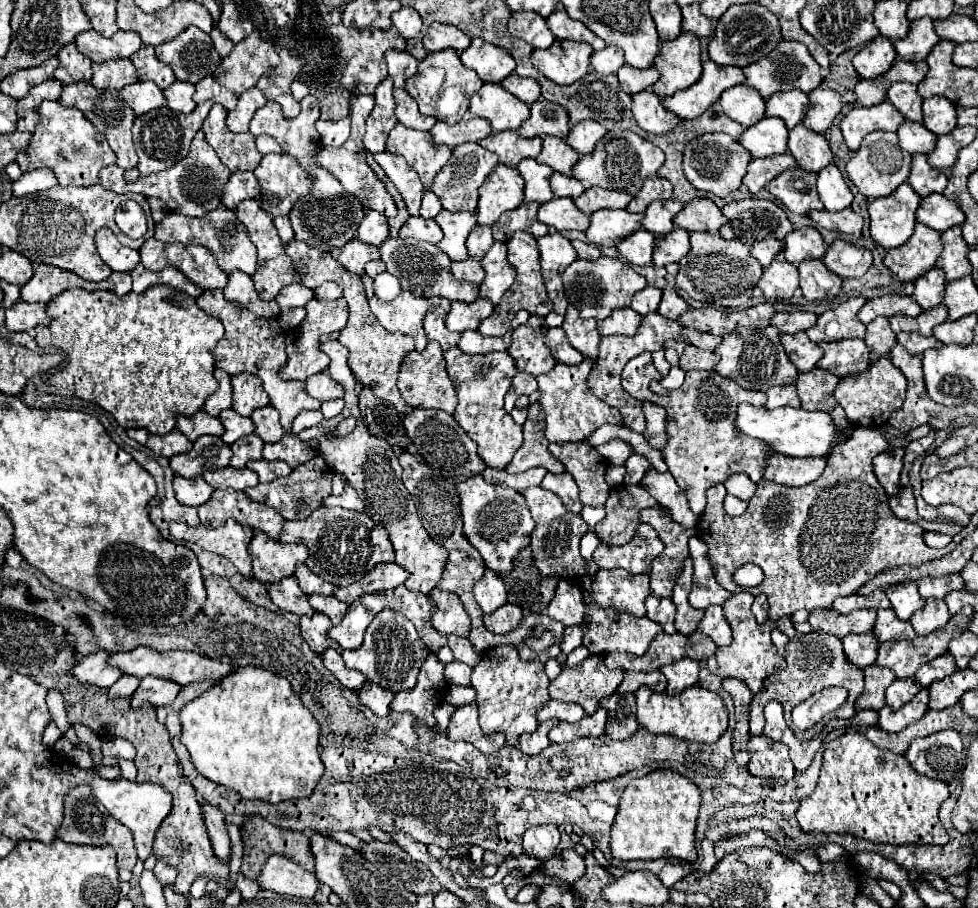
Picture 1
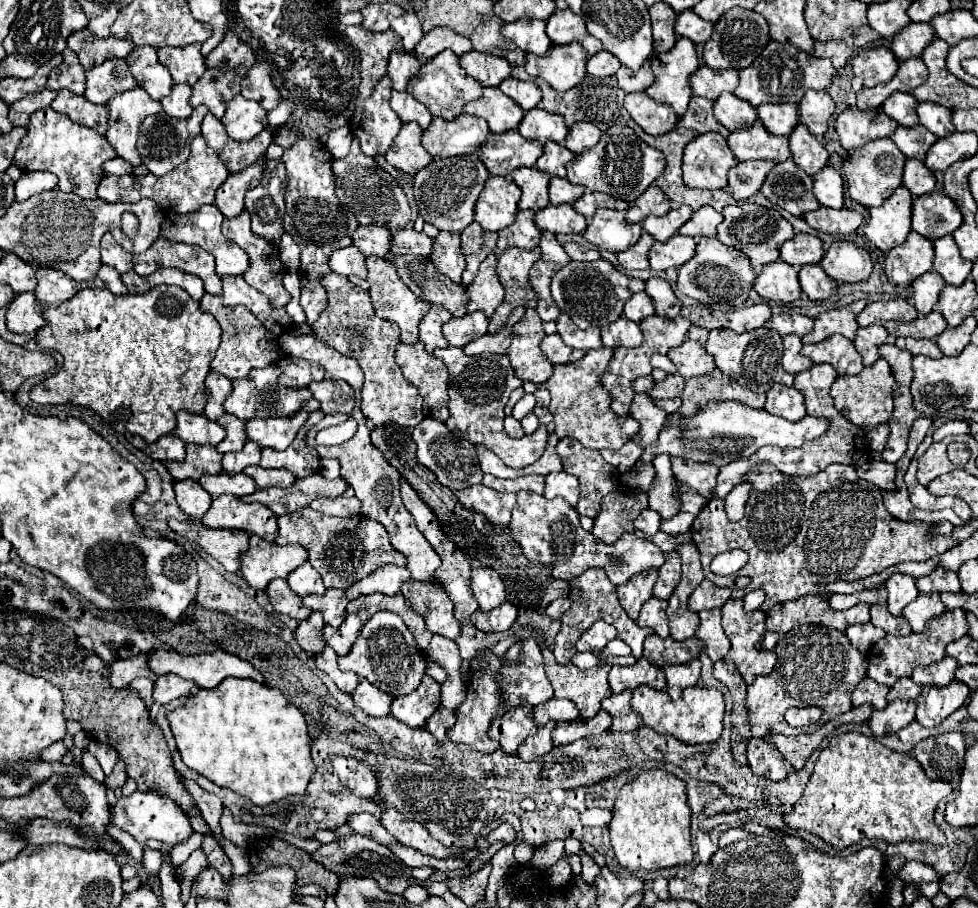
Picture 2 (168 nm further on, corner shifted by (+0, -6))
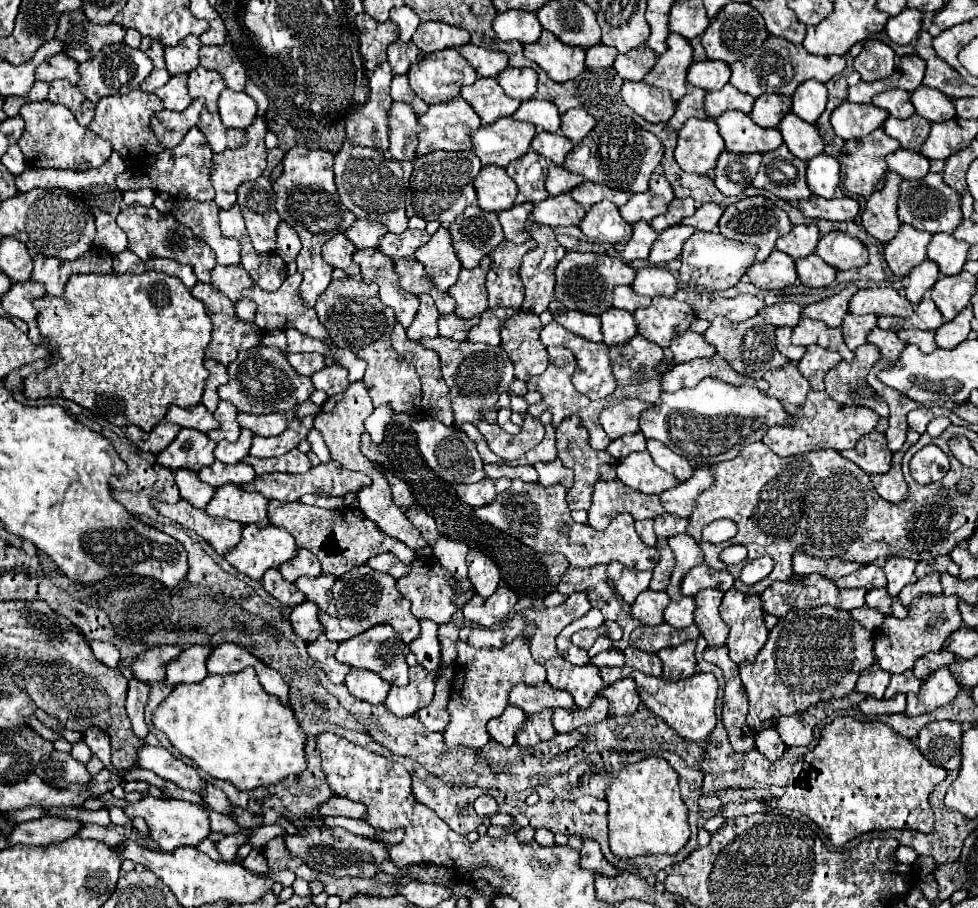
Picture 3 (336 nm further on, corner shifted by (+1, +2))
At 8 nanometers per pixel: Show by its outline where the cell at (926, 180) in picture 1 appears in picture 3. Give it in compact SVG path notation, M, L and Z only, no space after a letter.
M900 148L898 152L888 154L886 156L886 164L888 164L888 170L900 174L906 180L920 180L930 170L928 158L924 158L918 152L904 150L904 148Z

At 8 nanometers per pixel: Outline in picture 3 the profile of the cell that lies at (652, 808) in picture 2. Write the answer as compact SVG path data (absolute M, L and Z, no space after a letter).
M650 756L618 772L606 788L610 850L618 858L676 854L690 838L688 808L680 800L678 774L662 756Z

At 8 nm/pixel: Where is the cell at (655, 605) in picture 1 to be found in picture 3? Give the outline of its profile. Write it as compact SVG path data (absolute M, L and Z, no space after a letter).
M644 590L638 594L638 598L630 610L630 616L640 620L642 624L658 626L664 622L666 606L668 606L668 594L666 592Z

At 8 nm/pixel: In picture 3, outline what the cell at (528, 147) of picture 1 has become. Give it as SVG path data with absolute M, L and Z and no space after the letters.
M500 118L492 124L482 124L472 134L472 148L482 166L494 164L506 168L512 160L518 160L528 152L534 136L536 128L532 124Z

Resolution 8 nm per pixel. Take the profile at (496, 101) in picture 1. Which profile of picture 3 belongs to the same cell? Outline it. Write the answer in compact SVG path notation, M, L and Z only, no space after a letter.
M478 78L472 86L464 86L460 96L476 110L484 124L492 124L498 118L512 116L520 102L506 96L496 78Z

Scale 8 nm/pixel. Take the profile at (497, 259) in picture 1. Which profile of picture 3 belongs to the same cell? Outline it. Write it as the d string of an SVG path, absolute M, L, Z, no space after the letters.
M484 256L476 268L462 270L460 280L448 290L448 294L456 300L458 316L474 318L488 308L488 292L486 292L488 268L490 268L490 258Z

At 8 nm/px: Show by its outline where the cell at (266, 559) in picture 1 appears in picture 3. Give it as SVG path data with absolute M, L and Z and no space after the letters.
M244 526L242 540L238 542L236 548L232 548L224 558L242 574L260 580L266 570L270 568L280 568L286 560L294 558L294 552L298 552L296 540L292 534L288 534L284 528L278 526L266 526L266 528L256 528L256 526Z

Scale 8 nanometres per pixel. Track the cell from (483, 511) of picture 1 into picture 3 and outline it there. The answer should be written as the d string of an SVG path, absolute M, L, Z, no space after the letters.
M484 478L476 484L458 484L456 494L460 496L462 502L478 508L478 506L486 506L486 504L490 504L490 500L494 500L496 486L494 486L494 480Z

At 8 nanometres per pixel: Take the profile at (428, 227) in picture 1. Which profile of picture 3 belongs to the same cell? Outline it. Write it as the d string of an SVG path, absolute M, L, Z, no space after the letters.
M406 230L402 234L392 234L388 232L380 240L380 250L390 256L394 262L400 258L412 258L416 248L426 244L430 240L430 234L426 230Z

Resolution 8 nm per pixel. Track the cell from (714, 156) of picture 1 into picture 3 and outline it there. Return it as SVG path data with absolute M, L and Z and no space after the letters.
M686 120L678 132L678 146L674 150L676 162L684 172L706 176L714 170L720 152L724 152L724 140L712 120Z

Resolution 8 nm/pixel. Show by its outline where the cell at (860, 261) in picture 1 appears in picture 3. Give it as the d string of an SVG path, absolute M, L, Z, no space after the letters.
M830 232L820 238L816 254L836 270L862 268L868 264L868 250L848 232Z

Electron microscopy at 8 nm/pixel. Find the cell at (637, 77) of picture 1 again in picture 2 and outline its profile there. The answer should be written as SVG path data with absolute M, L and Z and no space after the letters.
M645 60L643 66L639 70L629 70L627 66L621 66L617 70L617 80L619 80L619 86L625 90L625 92L643 92L651 86L651 82L655 80L653 72L651 72L651 62Z

